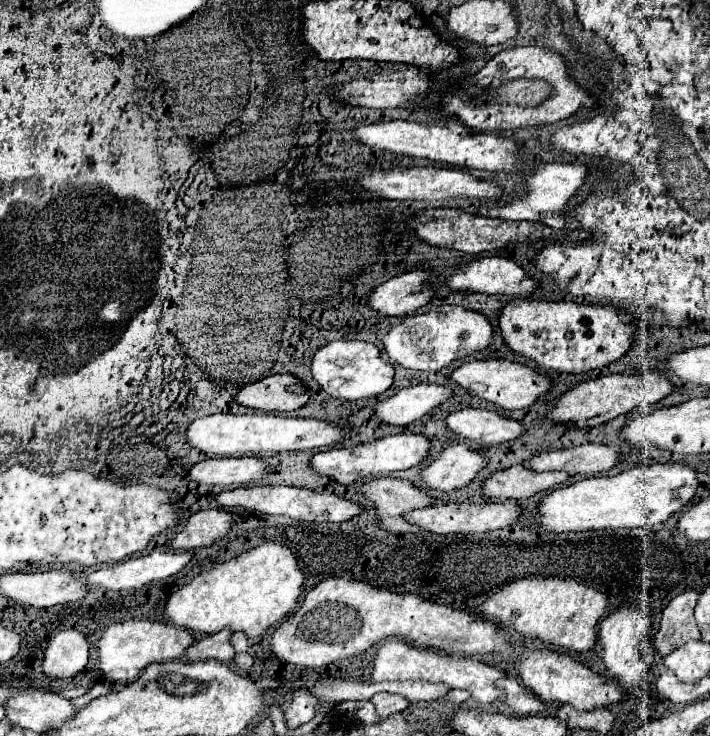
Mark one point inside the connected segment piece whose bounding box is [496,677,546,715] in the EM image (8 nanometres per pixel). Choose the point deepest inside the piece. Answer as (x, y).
(521, 699)

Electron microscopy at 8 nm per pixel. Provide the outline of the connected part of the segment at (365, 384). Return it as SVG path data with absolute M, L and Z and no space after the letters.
M332 341L322 347L312 361L312 377L332 397L338 399L368 399L384 393L394 379L392 363L378 351L376 345L364 341Z

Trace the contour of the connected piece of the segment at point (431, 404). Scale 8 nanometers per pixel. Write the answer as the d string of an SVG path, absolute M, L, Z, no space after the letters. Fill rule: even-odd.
M420 383L398 391L396 395L384 399L374 417L390 423L390 425L408 425L430 413L434 407L442 405L454 395L454 387L436 385L436 383Z

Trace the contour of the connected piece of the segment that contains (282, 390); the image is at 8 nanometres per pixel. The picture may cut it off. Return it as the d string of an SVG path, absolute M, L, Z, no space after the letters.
M292 373L270 375L238 391L236 401L244 407L268 413L286 413L304 407L310 399L308 387Z

